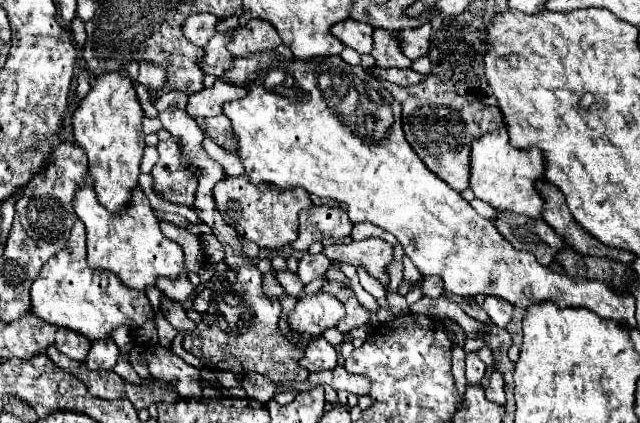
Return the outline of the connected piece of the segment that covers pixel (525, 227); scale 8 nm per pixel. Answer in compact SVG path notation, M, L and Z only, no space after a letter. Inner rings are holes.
M499 213L495 227L515 249L533 253L541 265L551 265L565 249L563 239L543 219L531 221L525 215Z

